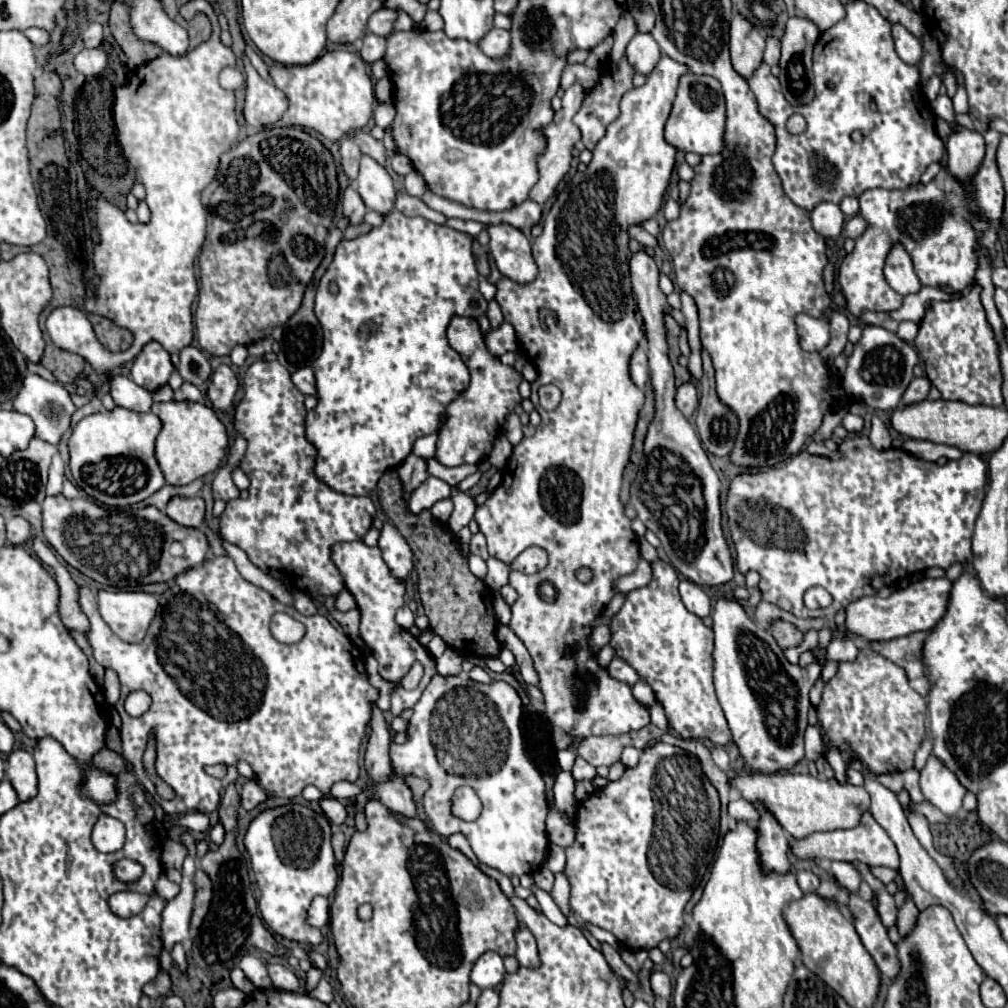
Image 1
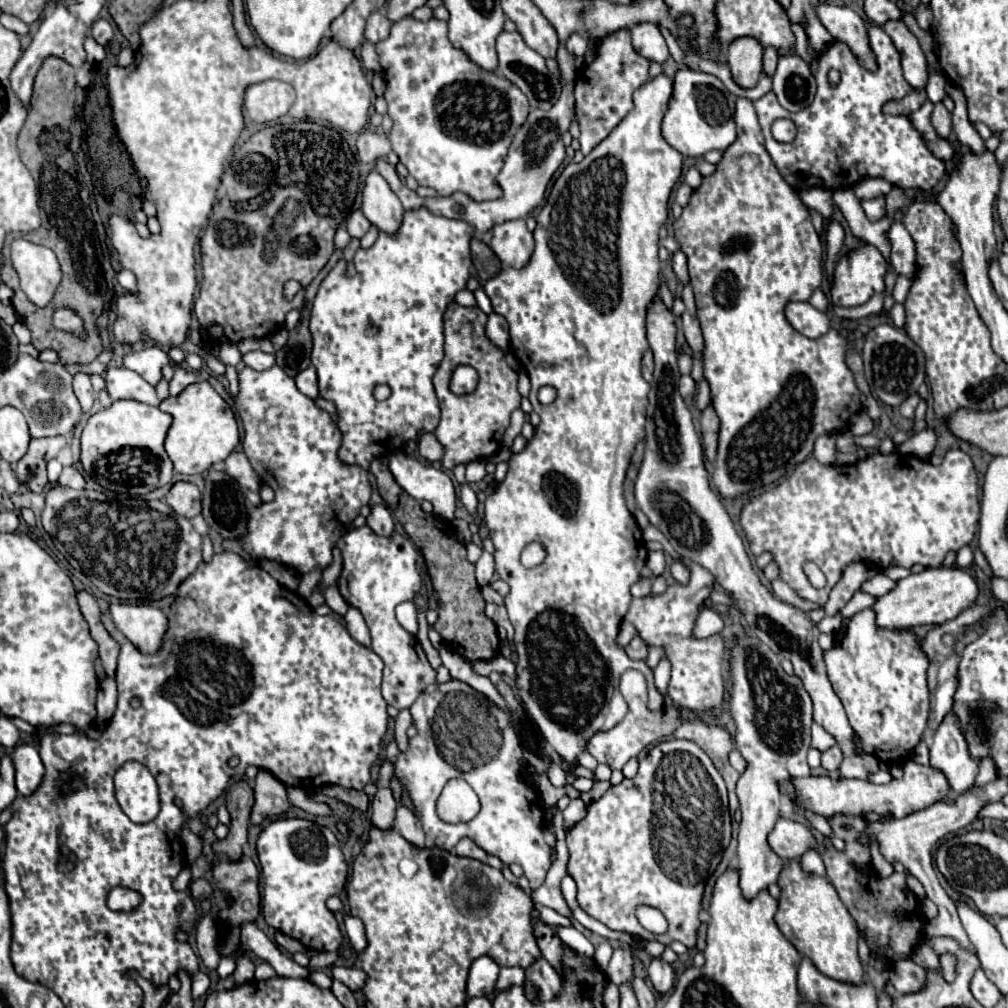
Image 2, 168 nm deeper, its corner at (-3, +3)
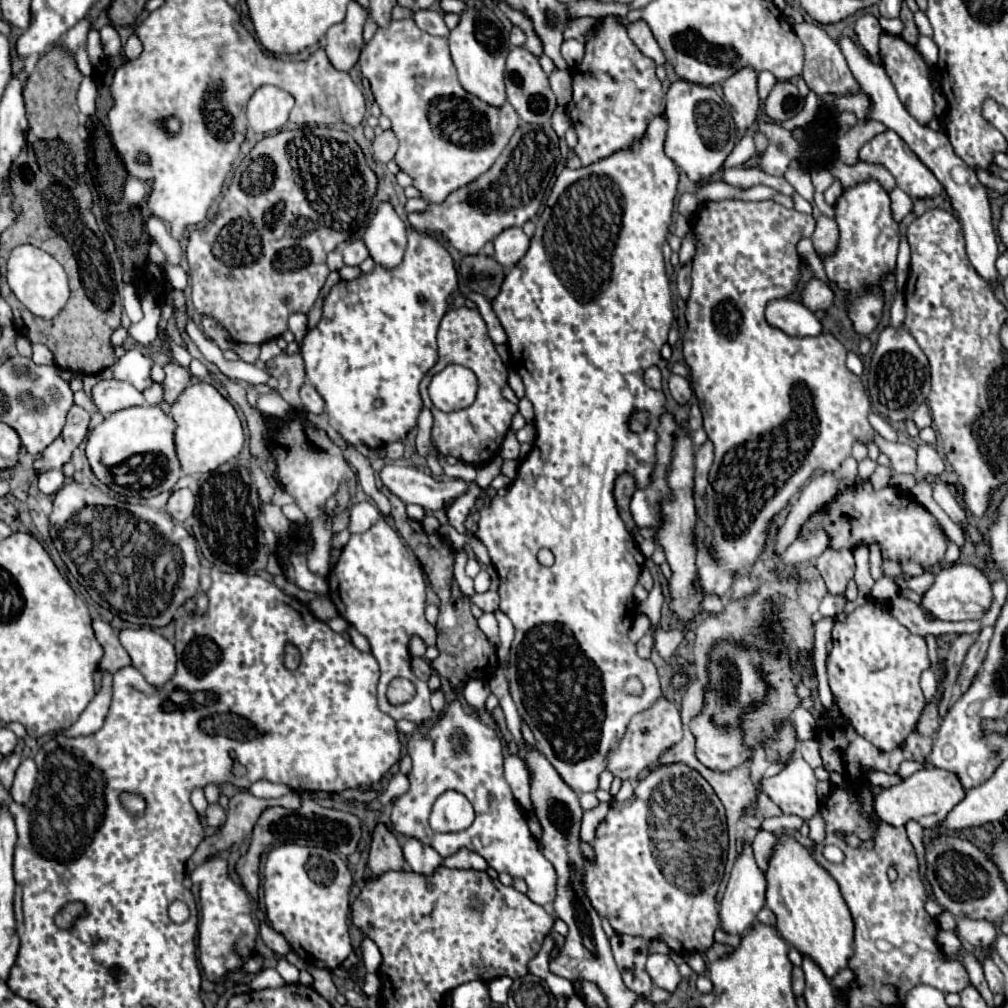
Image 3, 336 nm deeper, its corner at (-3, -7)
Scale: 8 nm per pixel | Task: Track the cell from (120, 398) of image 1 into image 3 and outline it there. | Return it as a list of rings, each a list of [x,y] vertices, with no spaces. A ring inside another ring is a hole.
[[[100,380],[92,390],[92,400],[102,414],[112,414],[130,406],[146,406],[144,396],[130,382]]]

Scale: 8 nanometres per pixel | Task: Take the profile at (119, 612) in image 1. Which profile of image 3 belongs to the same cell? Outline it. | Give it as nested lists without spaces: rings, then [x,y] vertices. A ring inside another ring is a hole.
[[[124,628],[120,630],[120,642],[130,654],[132,666],[138,668],[152,686],[164,686],[172,678],[176,670],[176,654],[174,654],[174,644],[168,638],[164,638],[152,628]]]

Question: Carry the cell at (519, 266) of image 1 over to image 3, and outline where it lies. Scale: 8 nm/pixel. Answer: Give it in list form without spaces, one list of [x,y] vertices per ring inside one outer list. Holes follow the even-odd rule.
[[[522,228],[504,230],[494,238],[494,250],[496,250],[494,258],[504,268],[512,268],[524,258],[524,254],[528,252],[528,246],[530,246],[530,238],[522,232]]]

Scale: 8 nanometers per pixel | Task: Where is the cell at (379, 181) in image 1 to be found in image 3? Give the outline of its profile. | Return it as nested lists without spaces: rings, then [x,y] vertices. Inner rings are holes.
[[[380,202],[364,232],[364,242],[374,262],[386,268],[402,262],[406,250],[406,226],[390,202]]]

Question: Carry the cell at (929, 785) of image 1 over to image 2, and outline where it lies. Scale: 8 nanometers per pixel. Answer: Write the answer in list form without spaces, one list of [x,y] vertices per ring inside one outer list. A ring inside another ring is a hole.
[[[946,714],[930,742],[930,766],[946,774],[952,792],[966,792],[978,774],[978,760],[970,756],[958,716]]]

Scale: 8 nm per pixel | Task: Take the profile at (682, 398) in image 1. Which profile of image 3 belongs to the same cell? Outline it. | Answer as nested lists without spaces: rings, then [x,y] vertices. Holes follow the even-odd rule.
[[[672,374],[670,376],[670,394],[672,398],[678,402],[678,404],[688,404],[688,400],[692,398],[692,388],[690,388],[690,382],[682,376],[676,376]]]

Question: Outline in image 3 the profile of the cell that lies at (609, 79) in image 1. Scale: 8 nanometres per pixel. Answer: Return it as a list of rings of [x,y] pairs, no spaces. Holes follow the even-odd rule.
[[[612,16],[602,20],[598,34],[594,34],[594,38],[590,42],[586,42],[586,56],[584,56],[582,64],[574,70],[574,76],[572,76],[574,96],[568,104],[568,116],[578,134],[578,144],[574,150],[582,162],[582,166],[594,164],[600,158],[610,156],[614,150],[622,150],[622,148],[634,144],[644,134],[648,120],[654,114],[664,112],[664,90],[662,90],[660,80],[654,74],[654,68],[656,68],[654,62],[650,58],[646,58],[634,46],[634,42],[628,38],[624,26],[616,24],[616,20]]]

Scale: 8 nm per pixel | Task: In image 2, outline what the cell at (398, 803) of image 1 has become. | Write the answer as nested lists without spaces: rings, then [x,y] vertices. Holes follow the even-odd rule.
[[[398,806],[394,830],[400,836],[404,836],[410,844],[414,844],[416,848],[426,848],[426,834],[422,832],[422,822],[406,806]]]

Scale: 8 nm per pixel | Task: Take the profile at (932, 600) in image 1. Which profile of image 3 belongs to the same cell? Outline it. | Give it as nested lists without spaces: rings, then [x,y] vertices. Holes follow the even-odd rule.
[[[954,564],[954,566],[944,568],[944,570],[940,570],[936,574],[934,584],[922,594],[920,608],[922,608],[922,612],[932,614],[932,618],[936,618],[936,620],[980,620],[984,616],[986,608],[990,606],[990,602],[992,602],[992,588],[990,588],[988,578],[976,566],[970,566],[970,564]]]

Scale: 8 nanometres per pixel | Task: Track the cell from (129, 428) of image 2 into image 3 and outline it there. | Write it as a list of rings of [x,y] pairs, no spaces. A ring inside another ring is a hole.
[[[134,406],[106,416],[106,420],[98,424],[86,440],[86,456],[94,476],[120,496],[132,500],[150,498],[160,492],[172,490],[180,478],[180,466],[174,454],[174,428],[174,420],[164,414],[160,406]],[[134,454],[142,454],[144,462],[120,480],[116,480],[112,468],[120,466]]]

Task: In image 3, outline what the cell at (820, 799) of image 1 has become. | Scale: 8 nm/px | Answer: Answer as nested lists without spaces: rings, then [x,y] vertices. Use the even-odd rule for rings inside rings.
[[[926,768],[914,772],[910,778],[902,780],[900,784],[882,790],[876,796],[874,814],[890,826],[906,826],[908,820],[916,820],[922,828],[932,828],[938,822],[942,822],[942,818],[946,818],[946,814],[964,798],[964,794],[966,792],[962,790],[954,774],[940,768]]]

